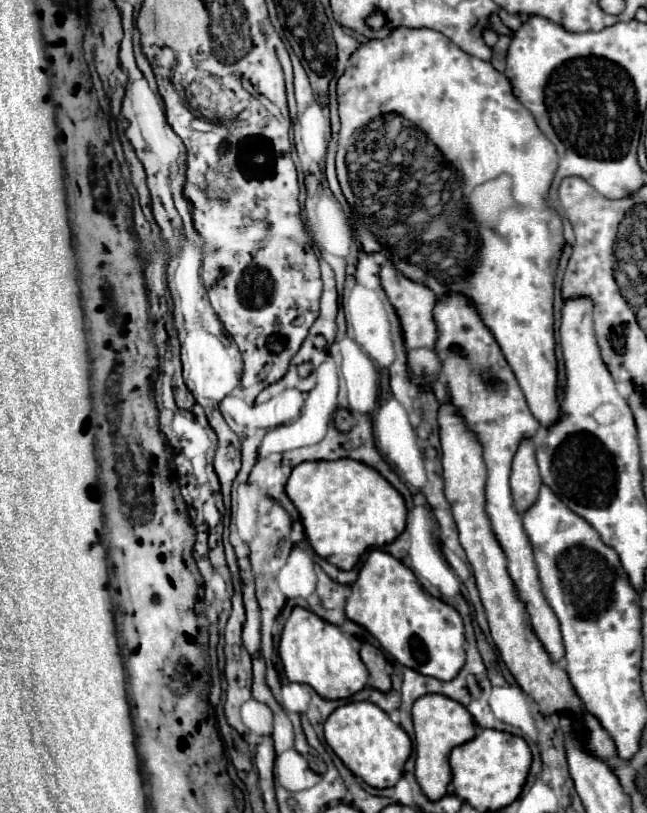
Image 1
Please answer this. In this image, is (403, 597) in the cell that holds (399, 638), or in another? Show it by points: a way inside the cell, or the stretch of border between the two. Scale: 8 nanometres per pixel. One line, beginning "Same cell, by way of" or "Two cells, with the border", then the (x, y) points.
Same cell, by way of (402, 616)

